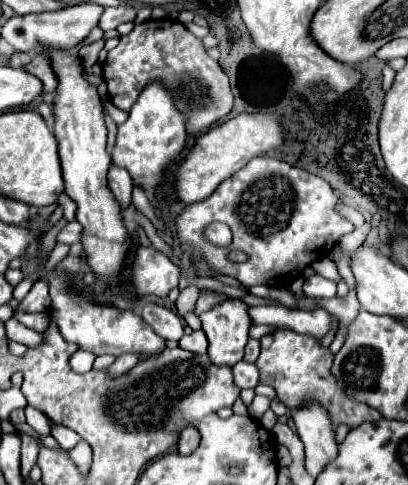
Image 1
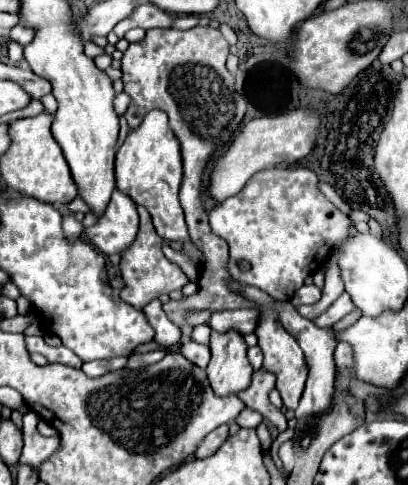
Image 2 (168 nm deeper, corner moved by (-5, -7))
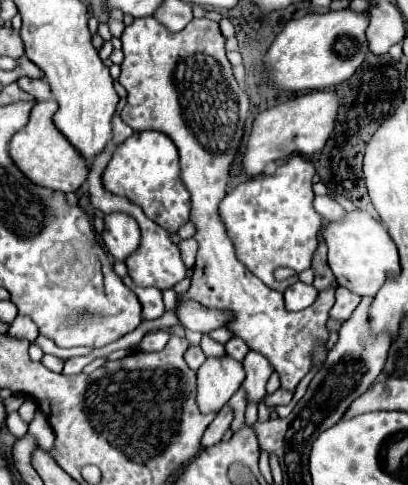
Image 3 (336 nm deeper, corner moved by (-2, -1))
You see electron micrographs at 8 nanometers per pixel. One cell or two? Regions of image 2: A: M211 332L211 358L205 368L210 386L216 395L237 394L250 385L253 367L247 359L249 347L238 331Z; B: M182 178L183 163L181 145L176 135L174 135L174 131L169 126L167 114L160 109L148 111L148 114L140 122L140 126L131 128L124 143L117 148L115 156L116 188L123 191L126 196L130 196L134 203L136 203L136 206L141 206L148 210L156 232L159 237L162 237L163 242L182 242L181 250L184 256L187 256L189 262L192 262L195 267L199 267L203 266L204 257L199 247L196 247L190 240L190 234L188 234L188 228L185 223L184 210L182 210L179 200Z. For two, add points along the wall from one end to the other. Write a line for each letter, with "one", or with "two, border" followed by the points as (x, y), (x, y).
A: one
B: one

